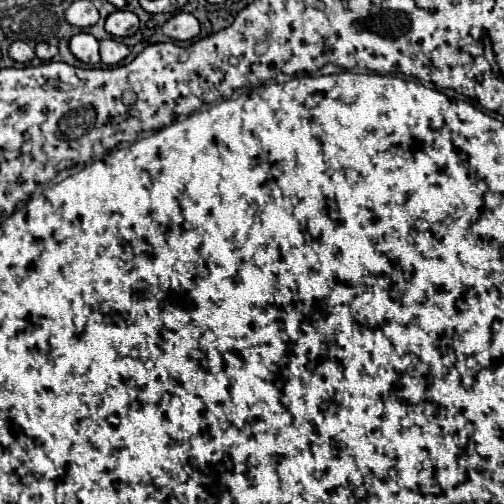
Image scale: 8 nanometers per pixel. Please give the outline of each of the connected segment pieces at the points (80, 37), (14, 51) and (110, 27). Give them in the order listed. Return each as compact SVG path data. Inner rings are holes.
M80 32L76 36L72 36L70 40L70 50L72 54L84 62L84 64L98 64L100 62L100 54L98 54L98 40L92 34Z
M14 42L12 46L10 46L10 56L16 60L16 62L20 62L20 64L28 64L36 54L34 54L34 50L26 44L26 42Z
M116 10L106 18L106 32L112 36L132 36L138 30L138 16L128 10Z

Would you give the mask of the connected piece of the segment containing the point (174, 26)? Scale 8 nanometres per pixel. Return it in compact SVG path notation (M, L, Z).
M178 12L162 26L162 32L174 40L192 40L198 36L200 24L190 12Z

